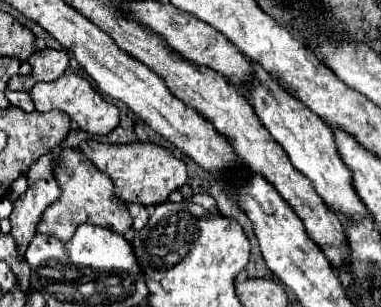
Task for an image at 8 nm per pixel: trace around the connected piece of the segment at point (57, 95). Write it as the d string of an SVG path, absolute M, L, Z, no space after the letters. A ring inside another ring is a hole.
M67 73L61 75L57 81L49 81L49 83L35 83L33 89L29 91L35 109L37 111L63 111L69 115L69 119L73 123L79 125L81 131L91 133L91 135L105 135L109 131L113 131L119 123L119 109L113 103L107 103L91 85L87 79L75 75L75 73Z

